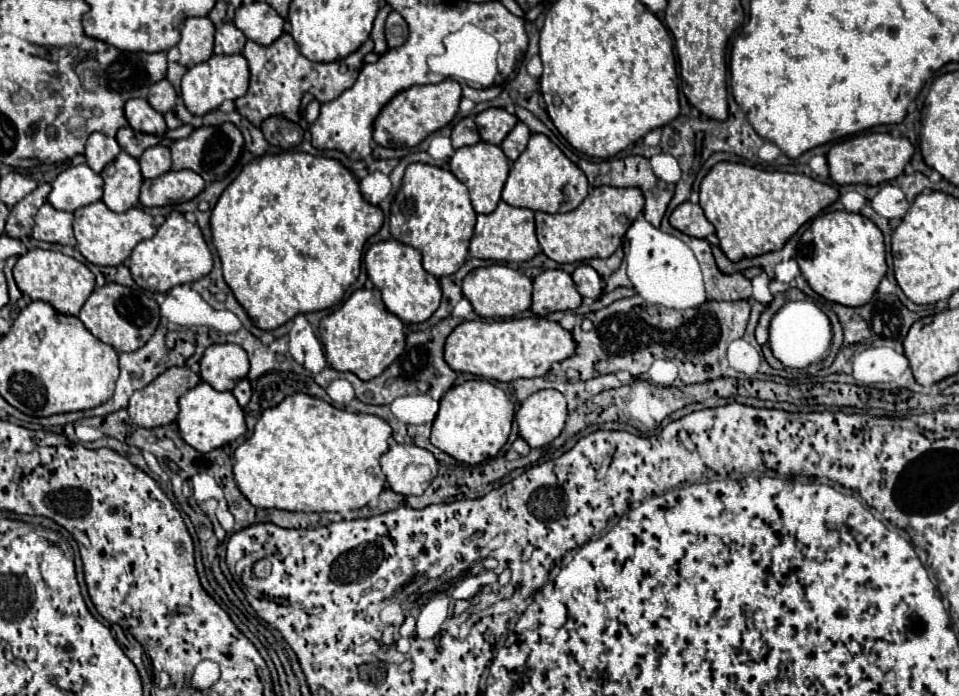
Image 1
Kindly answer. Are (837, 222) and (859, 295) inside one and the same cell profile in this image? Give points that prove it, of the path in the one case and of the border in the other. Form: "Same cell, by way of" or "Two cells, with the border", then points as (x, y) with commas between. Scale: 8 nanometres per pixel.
Same cell, by way of (855, 257)

